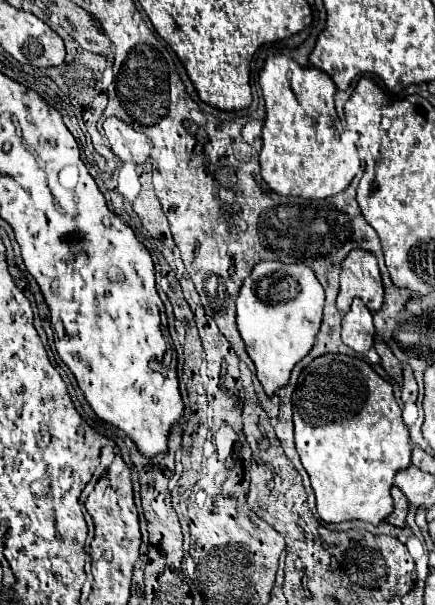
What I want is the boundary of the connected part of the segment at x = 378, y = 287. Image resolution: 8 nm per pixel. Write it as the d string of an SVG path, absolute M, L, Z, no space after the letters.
M351 250L341 264L341 290L337 296L339 312L351 308L353 298L361 298L371 312L383 306L383 282L377 258L367 250Z

